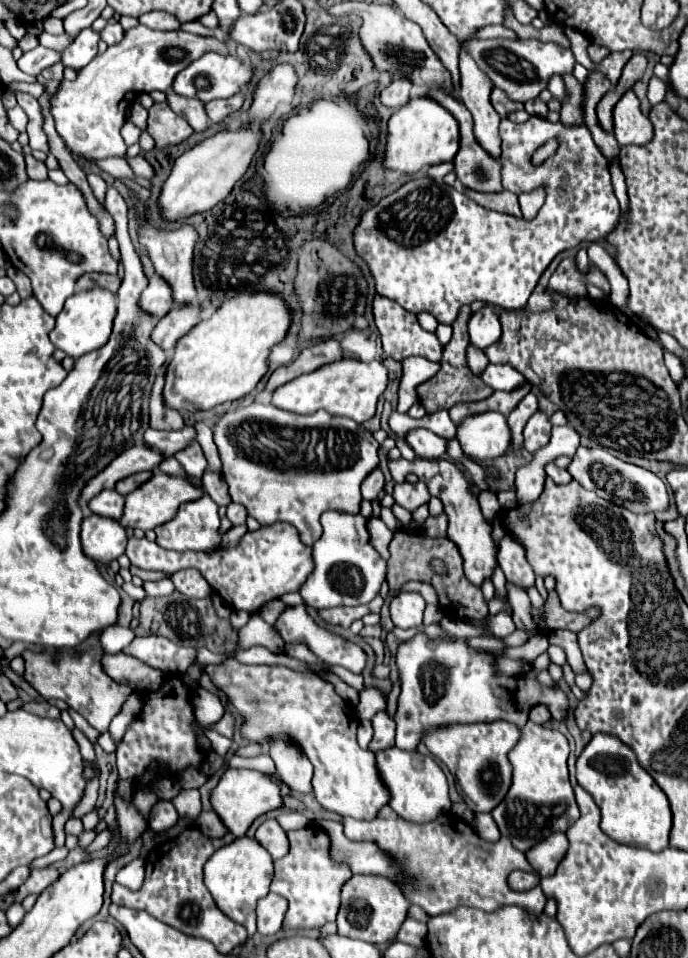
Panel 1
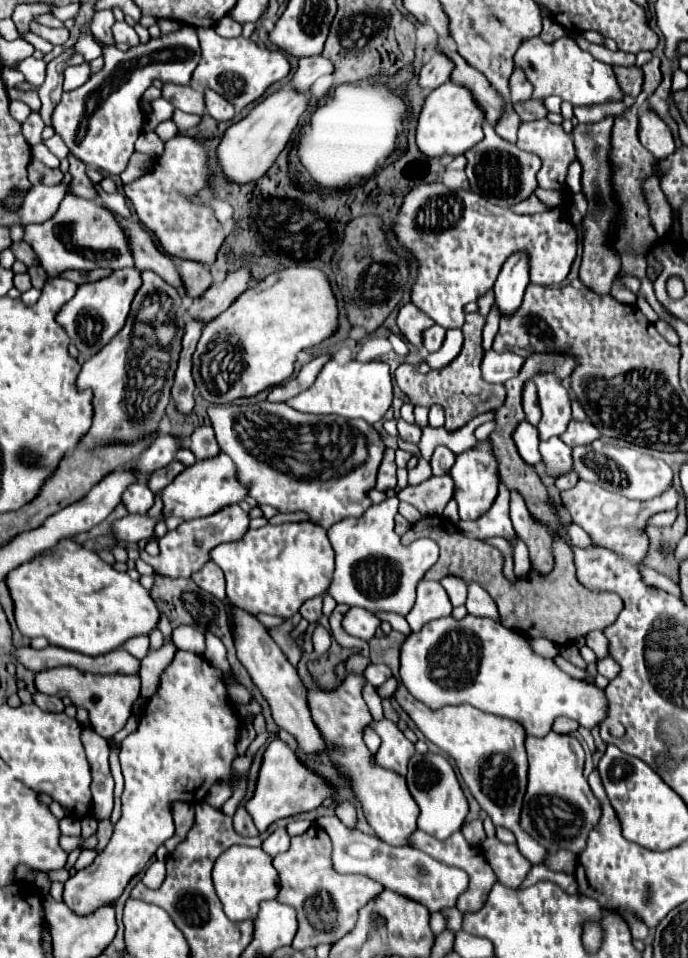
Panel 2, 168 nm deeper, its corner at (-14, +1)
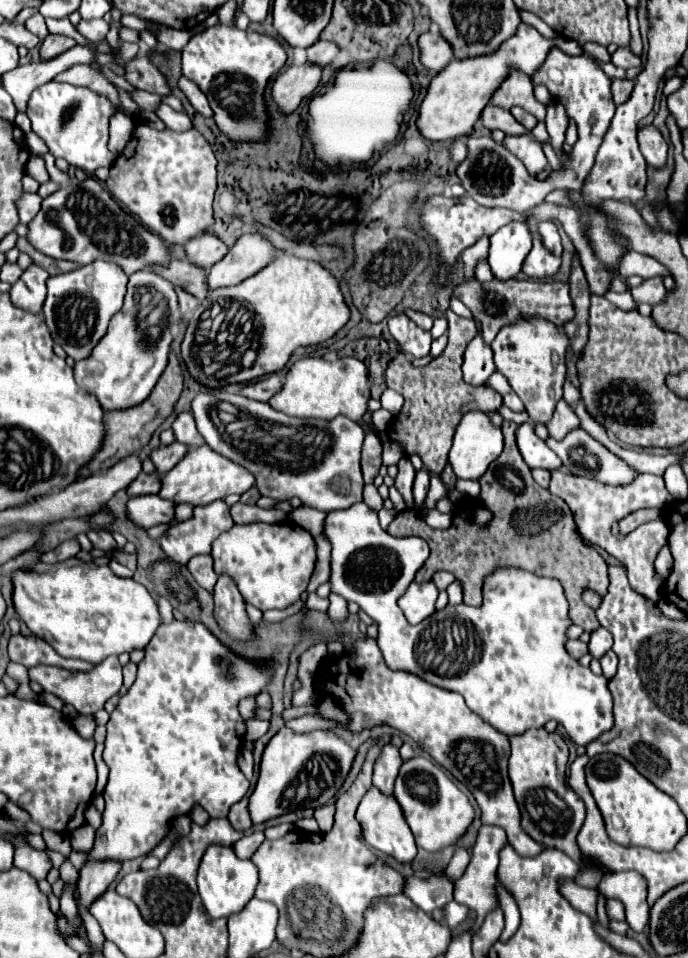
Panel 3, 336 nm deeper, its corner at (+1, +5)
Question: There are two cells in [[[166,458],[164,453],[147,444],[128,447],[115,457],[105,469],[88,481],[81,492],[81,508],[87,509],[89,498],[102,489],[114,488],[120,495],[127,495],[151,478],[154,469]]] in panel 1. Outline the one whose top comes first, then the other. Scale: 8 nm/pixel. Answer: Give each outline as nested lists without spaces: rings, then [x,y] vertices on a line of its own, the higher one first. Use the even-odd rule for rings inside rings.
[[[147,444],[128,447],[124,453],[115,457],[105,469],[88,481],[81,492],[81,508],[87,509],[89,498],[93,498],[102,489],[114,488],[117,481],[138,472],[153,472],[166,458],[164,453]]]
[[[138,472],[134,475],[129,475],[129,477],[125,477],[117,481],[114,485],[115,491],[120,495],[127,495],[127,493],[131,493],[131,491],[135,490],[135,488],[145,483],[149,478],[151,478],[152,472]]]

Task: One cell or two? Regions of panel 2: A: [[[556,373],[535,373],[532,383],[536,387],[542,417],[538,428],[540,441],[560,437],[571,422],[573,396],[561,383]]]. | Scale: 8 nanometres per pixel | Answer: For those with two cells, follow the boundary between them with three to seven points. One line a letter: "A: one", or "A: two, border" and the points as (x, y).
A: one

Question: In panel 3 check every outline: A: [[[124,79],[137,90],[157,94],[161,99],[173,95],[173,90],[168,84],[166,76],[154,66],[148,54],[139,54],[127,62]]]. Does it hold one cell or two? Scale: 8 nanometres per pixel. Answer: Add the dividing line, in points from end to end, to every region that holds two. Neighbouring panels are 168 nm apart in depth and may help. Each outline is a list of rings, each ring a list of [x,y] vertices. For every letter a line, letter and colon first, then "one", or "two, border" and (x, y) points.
A: one

